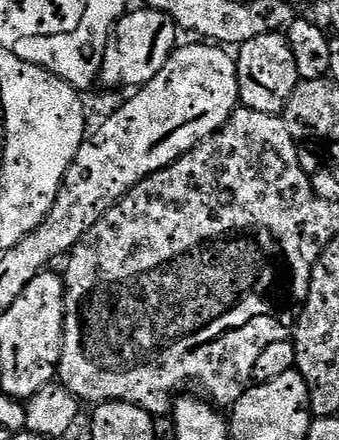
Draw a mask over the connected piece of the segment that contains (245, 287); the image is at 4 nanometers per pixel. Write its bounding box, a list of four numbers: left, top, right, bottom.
[57,108,319,416]

